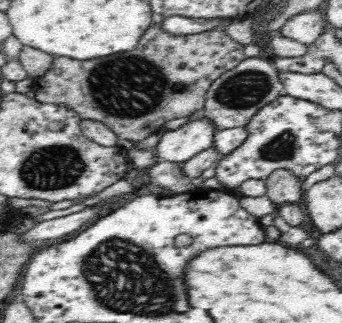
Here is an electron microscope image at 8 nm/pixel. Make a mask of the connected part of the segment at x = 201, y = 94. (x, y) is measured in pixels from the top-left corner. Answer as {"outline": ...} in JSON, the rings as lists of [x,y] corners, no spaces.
{"outline":[[[161,26],[150,28],[140,44],[132,52],[120,52],[114,56],[104,56],[102,60],[62,60],[54,58],[52,66],[38,78],[31,82],[31,90],[35,99],[42,104],[55,104],[67,106],[81,119],[90,119],[103,122],[117,138],[138,141],[148,138],[151,134],[162,129],[166,122],[174,118],[186,118],[202,110],[205,96],[212,82],[220,78],[224,72],[238,67],[247,57],[246,45],[232,39],[225,31],[208,29],[199,33],[184,36],[172,36],[164,32]]]}

